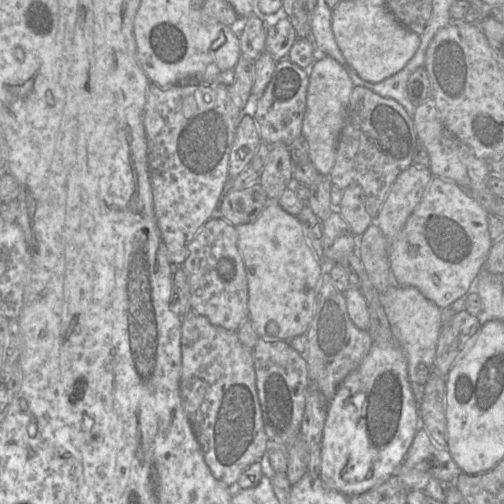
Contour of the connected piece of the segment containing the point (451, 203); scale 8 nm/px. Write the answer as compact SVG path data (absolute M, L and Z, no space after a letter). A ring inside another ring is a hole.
M433 177L420 203L408 217L401 232L388 243L393 282L417 288L440 309L446 309L468 292L475 292L475 279L484 268L493 244L488 230L489 213L469 196L466 189L448 179Z

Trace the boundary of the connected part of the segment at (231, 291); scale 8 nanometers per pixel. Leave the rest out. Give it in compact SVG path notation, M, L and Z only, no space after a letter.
M211 217L189 244L188 256L182 264L190 287L191 310L205 316L213 325L232 331L237 331L249 318L247 276L237 240L235 226L221 217Z

